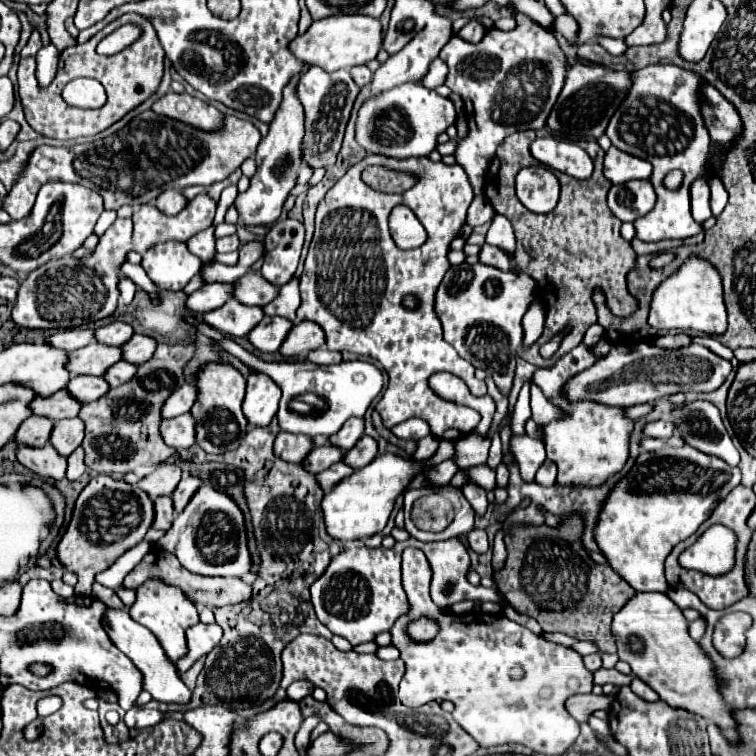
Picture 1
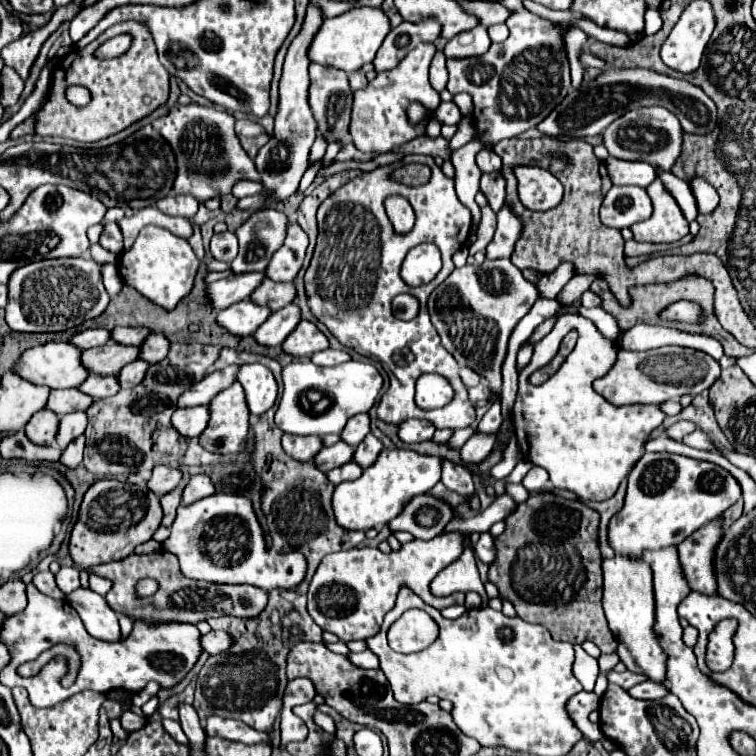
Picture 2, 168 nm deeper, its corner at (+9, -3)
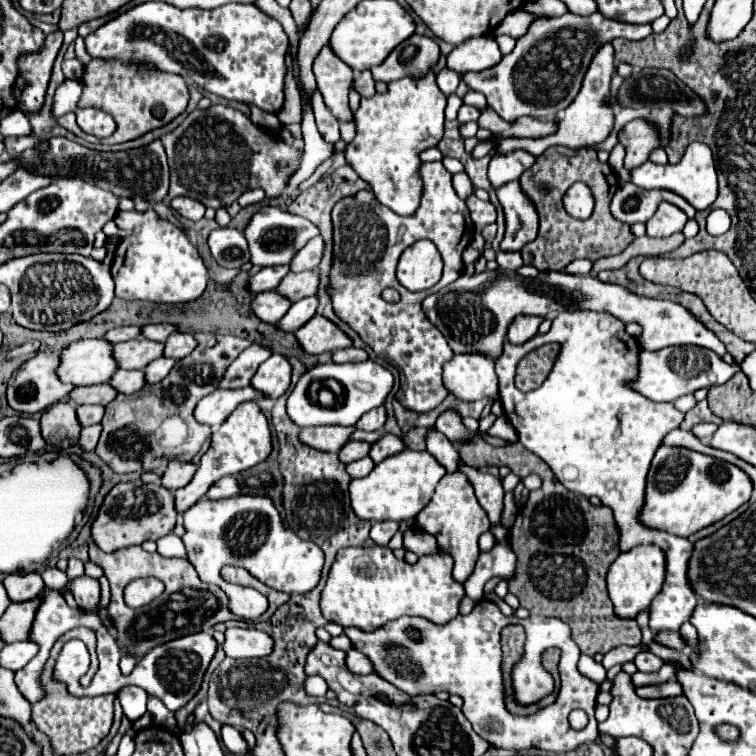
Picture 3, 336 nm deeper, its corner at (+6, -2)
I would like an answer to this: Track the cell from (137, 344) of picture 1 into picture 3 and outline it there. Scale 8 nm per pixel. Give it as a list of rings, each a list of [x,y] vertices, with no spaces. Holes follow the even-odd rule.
[[[172,333],[166,343],[164,343],[164,357],[172,357],[172,359],[180,359],[186,357],[188,353],[192,353],[192,349],[196,347],[196,341],[190,333]]]

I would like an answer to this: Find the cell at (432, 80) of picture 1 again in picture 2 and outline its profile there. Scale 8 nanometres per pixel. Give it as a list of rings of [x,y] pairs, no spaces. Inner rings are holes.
[[[437,52],[435,54],[435,58],[431,62],[431,74],[429,74],[429,78],[431,78],[431,86],[437,92],[445,90],[445,86],[447,86],[447,66],[445,66],[443,52]]]

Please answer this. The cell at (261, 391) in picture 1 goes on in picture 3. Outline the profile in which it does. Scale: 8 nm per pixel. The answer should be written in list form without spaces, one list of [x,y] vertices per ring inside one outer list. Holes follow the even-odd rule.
[[[274,353],[258,367],[256,375],[252,377],[252,387],[268,399],[278,399],[280,395],[286,393],[290,385],[290,373],[292,373],[292,367],[288,359],[284,355]]]

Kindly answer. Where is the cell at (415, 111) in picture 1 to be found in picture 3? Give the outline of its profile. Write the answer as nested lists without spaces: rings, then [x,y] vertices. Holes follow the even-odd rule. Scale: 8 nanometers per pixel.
[[[462,105],[460,111],[458,111],[458,121],[460,123],[468,123],[468,121],[476,121],[480,115],[480,111],[476,107],[468,107],[468,105]]]

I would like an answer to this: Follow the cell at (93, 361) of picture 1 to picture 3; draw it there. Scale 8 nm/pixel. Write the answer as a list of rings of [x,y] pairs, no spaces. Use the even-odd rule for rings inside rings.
[[[136,337],[132,341],[114,345],[114,359],[120,369],[144,369],[156,357],[162,357],[164,343],[148,341],[144,337]]]

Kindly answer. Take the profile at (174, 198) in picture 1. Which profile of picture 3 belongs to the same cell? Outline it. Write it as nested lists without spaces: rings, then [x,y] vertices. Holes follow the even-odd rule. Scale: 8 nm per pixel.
[[[176,197],[176,199],[170,201],[170,207],[172,207],[176,213],[180,213],[182,217],[192,219],[192,221],[202,219],[202,217],[204,217],[204,211],[206,211],[206,207],[204,207],[200,201],[190,199],[190,197]]]

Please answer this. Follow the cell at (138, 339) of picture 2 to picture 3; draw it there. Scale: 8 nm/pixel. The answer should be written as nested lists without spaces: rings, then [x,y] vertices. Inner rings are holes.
[[[162,323],[162,325],[146,325],[142,327],[142,335],[150,341],[158,341],[158,343],[164,343],[166,337],[176,331],[174,325],[168,325],[168,323]]]

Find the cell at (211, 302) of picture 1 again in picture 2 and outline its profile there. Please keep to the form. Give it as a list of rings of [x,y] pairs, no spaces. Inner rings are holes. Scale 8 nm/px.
[[[265,272],[231,274],[223,280],[211,282],[207,286],[207,296],[217,310],[225,310],[235,302],[241,302],[253,294],[253,290],[263,282]]]

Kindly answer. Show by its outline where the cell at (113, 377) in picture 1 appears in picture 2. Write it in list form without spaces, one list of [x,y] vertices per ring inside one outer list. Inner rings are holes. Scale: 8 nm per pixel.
[[[135,360],[135,362],[131,362],[129,366],[125,366],[125,368],[117,374],[119,384],[121,384],[123,388],[133,388],[133,386],[141,384],[143,378],[145,378],[145,370],[147,370],[149,366],[151,366],[151,364],[145,362],[145,360]]]

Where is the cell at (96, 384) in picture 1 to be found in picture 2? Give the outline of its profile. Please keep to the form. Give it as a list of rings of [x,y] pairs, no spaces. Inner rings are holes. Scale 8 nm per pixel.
[[[91,374],[81,386],[79,390],[93,396],[95,400],[99,398],[107,398],[107,396],[113,396],[119,392],[119,382],[117,382],[117,376],[97,376],[97,374]]]

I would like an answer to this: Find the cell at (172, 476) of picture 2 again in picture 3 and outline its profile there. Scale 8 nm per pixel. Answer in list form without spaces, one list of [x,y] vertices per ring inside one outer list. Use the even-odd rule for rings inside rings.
[[[170,461],[166,473],[162,475],[162,485],[170,491],[176,491],[184,485],[188,485],[192,473],[196,473],[196,467],[192,463],[182,463],[182,461]]]

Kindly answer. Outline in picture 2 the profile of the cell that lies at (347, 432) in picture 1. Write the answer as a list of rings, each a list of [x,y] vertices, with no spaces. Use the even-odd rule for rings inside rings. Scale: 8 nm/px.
[[[357,414],[357,416],[349,418],[345,430],[341,432],[341,438],[343,438],[349,446],[355,448],[369,432],[371,432],[371,420],[369,420],[369,414]]]

